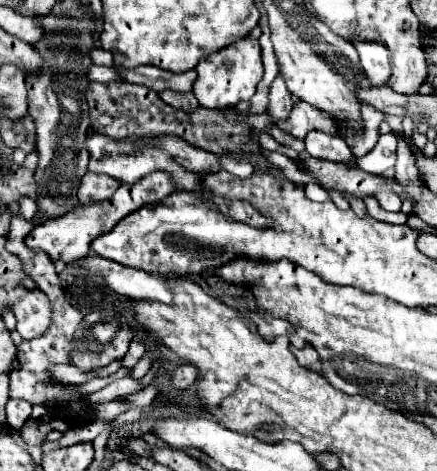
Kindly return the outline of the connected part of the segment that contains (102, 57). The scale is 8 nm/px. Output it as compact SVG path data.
M93 47L93 49L91 49L91 59L93 59L95 65L109 65L109 67L113 65L111 53L105 51L105 49L101 49L101 47Z

